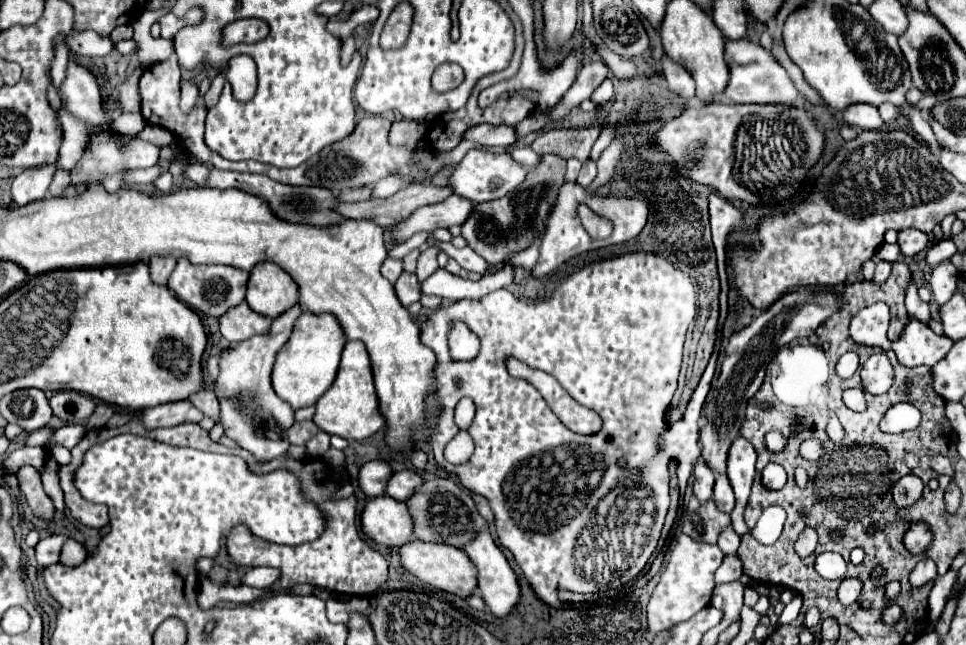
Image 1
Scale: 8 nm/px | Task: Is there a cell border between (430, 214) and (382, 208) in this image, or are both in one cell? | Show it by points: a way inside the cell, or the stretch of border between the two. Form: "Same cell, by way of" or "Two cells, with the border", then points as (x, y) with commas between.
Two cells, with the border (387, 229), (406, 219), (419, 207), (442, 201), (442, 199), (446, 199), (452, 194)

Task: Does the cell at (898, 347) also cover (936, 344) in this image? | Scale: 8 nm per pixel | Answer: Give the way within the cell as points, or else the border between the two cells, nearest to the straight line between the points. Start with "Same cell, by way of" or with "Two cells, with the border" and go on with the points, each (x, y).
Same cell, by way of (919, 346)

